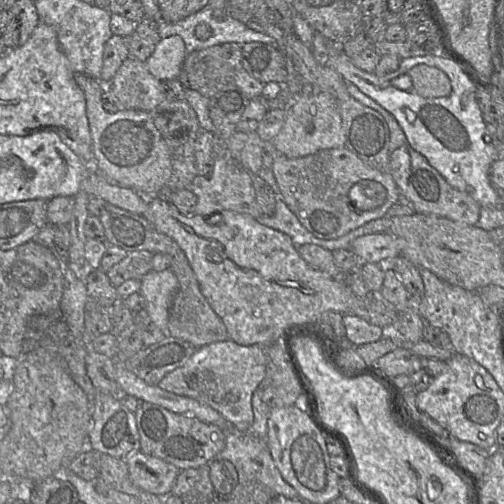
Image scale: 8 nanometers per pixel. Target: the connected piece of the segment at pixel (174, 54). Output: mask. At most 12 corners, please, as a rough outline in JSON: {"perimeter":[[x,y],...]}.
{"perimeter":[[161,38],[145,63],[156,79],[177,79],[184,41]]}

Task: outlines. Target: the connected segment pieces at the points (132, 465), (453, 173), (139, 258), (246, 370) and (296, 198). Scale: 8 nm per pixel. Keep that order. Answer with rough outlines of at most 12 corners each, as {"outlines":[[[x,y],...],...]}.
{"outlines":[[[139,450],[125,458],[138,488],[169,495],[180,470]],[[441,53],[376,75],[327,66],[481,207],[500,206],[476,86]],[[129,252],[107,271],[112,285],[141,280],[152,271],[154,254]],[[265,347],[197,348],[158,384],[250,431]],[[346,147],[277,151],[278,197],[311,234],[386,216],[389,172]]]}

